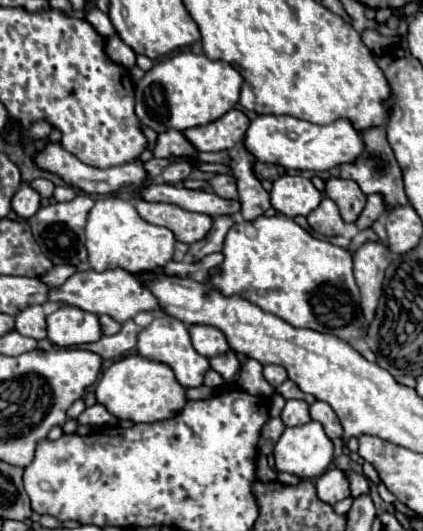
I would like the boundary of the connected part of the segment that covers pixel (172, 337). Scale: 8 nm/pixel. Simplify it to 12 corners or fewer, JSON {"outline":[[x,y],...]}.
{"outline":[[157,315],[139,331],[141,357],[167,363],[189,389],[203,385],[209,359],[185,323]]}

